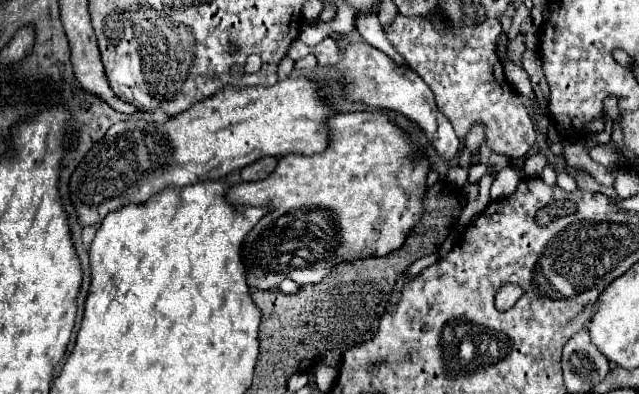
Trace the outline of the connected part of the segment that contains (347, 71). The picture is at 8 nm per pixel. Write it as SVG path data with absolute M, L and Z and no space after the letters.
M332 37L322 39L320 45L316 45L314 49L296 40L290 46L287 55L296 62L298 59L312 54L311 49L320 65L334 65L348 77L348 81L352 81L352 85L348 89L348 99L364 101L370 107L394 109L394 111L406 115L408 119L412 119L414 123L418 123L418 127L426 133L428 141L434 143L434 147L438 149L438 153L442 157L452 159L458 153L460 139L456 137L450 121L446 117L442 117L442 113L438 111L430 87L426 87L426 83L420 79L420 75L416 75L412 69L404 69L404 67L396 65L386 53L370 47L368 43L360 43L360 41L348 43L348 49L340 51L338 43Z

